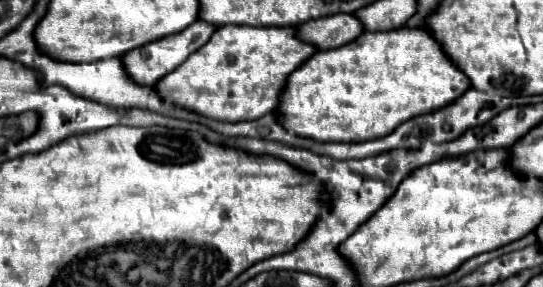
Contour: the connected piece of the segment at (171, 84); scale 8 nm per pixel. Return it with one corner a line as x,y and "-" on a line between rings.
227,26
219,28
207,44
203,44
197,52
193,52
183,64
179,64
173,72
163,76
153,88
161,100
185,108
189,112
197,112
211,120
223,122
243,122
243,120
257,120
271,112
277,106
279,90
283,88
287,76
301,66
315,48
297,40
295,28
239,28

